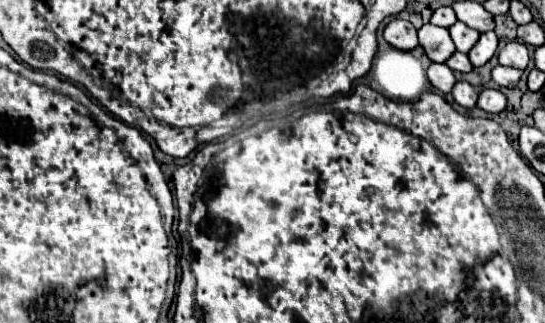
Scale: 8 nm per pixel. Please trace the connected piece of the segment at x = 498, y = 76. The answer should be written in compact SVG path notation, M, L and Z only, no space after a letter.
M497 65L493 71L491 71L491 79L501 85L501 87L515 87L517 81L521 77L521 71L519 69L513 69L513 67L503 67L503 65Z

